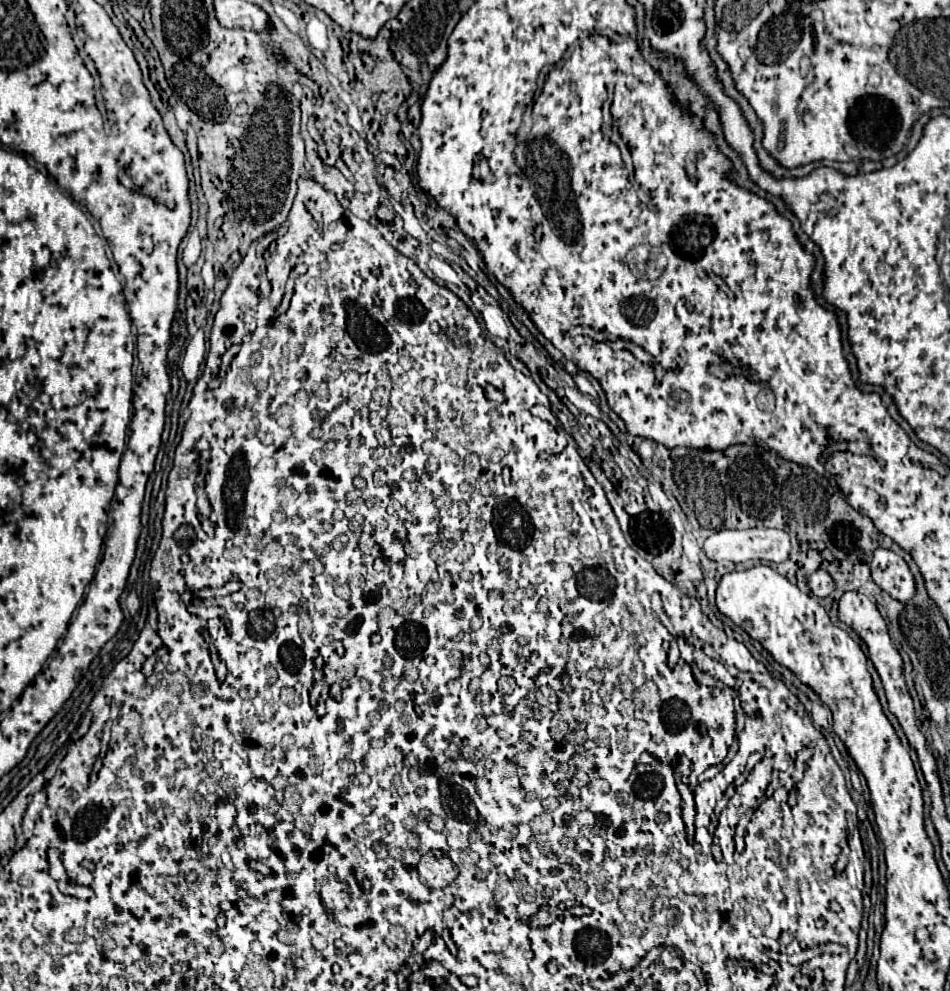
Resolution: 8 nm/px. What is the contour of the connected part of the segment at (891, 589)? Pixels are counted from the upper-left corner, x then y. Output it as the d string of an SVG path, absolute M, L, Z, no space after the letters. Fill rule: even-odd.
M875 549L871 575L883 591L901 603L907 603L915 595L915 577L909 571L909 565L889 549Z

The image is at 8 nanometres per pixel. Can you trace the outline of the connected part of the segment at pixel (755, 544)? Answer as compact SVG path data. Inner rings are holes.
M745 529L745 531L717 531L705 545L705 553L713 561L773 561L781 563L789 557L790 537L781 529Z

